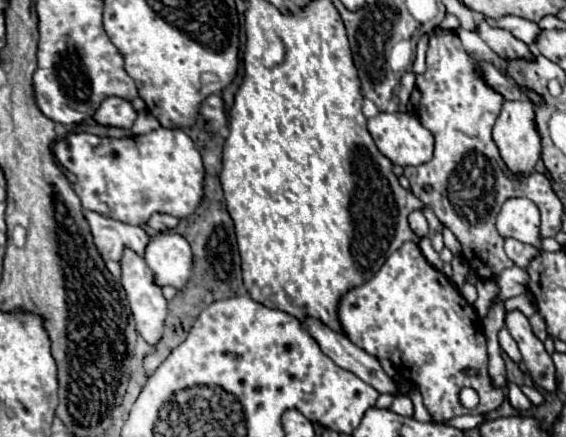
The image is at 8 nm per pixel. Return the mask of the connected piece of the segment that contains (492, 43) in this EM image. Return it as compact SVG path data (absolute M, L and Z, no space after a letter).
M480 19L476 25L476 31L488 43L488 47L496 55L500 55L502 59L506 59L506 57L510 57L510 59L532 59L528 45L518 41L508 29L492 27L486 19Z

